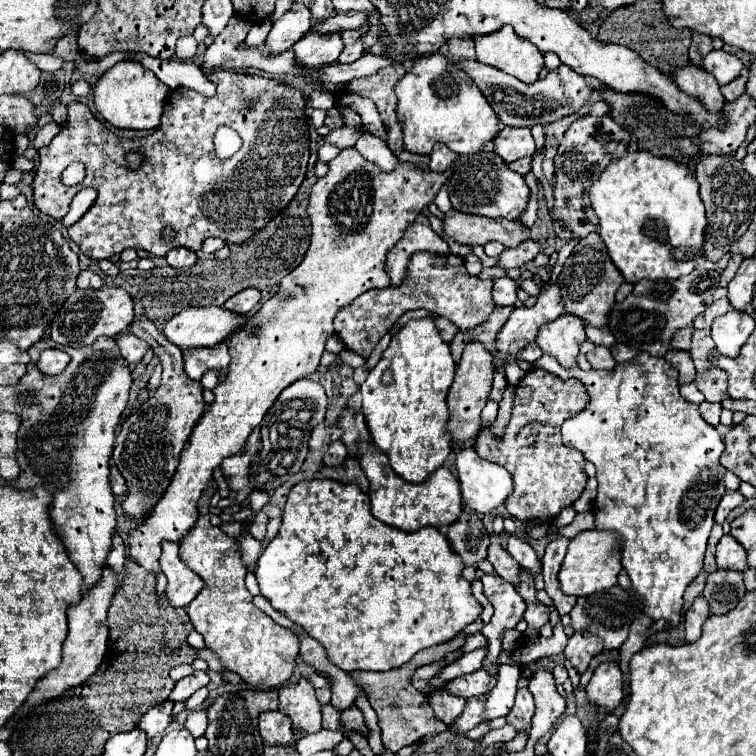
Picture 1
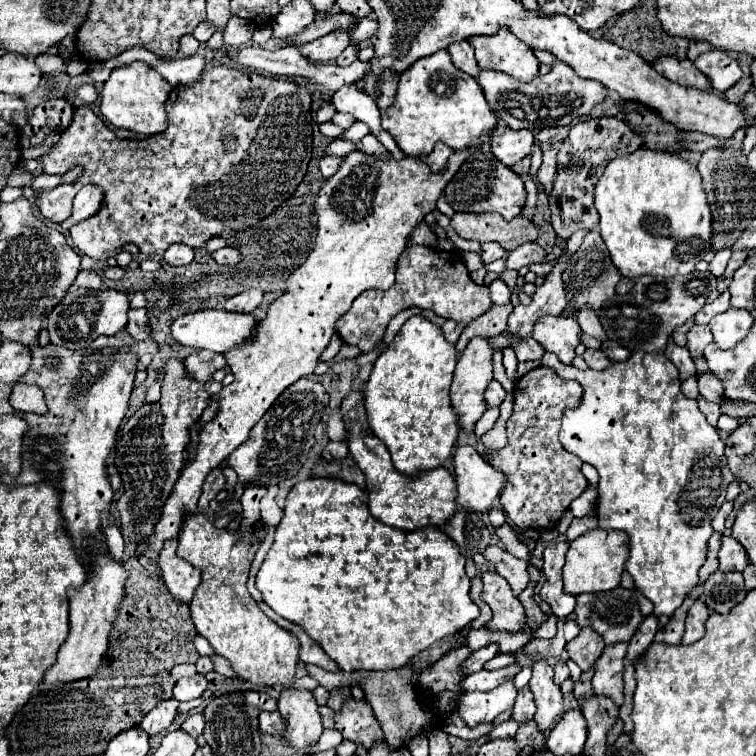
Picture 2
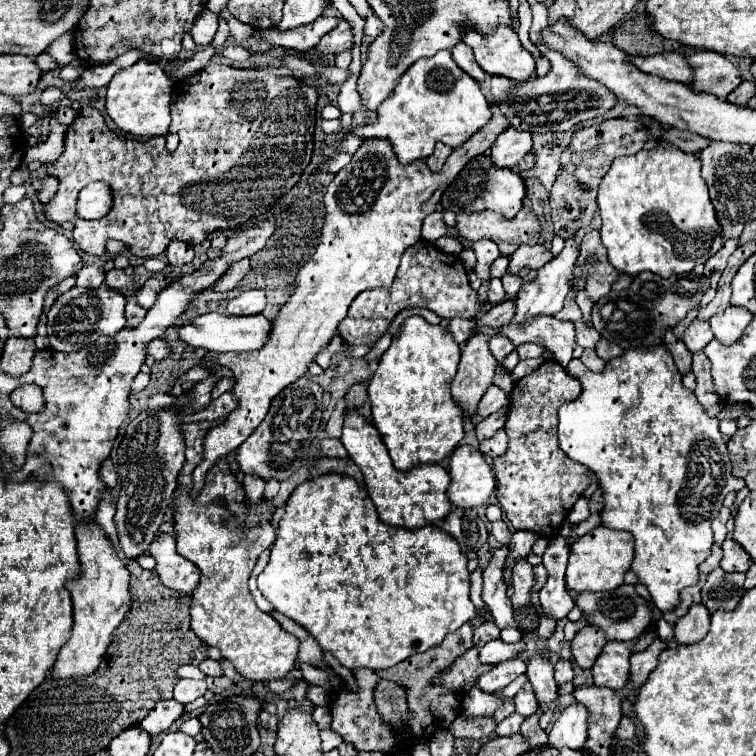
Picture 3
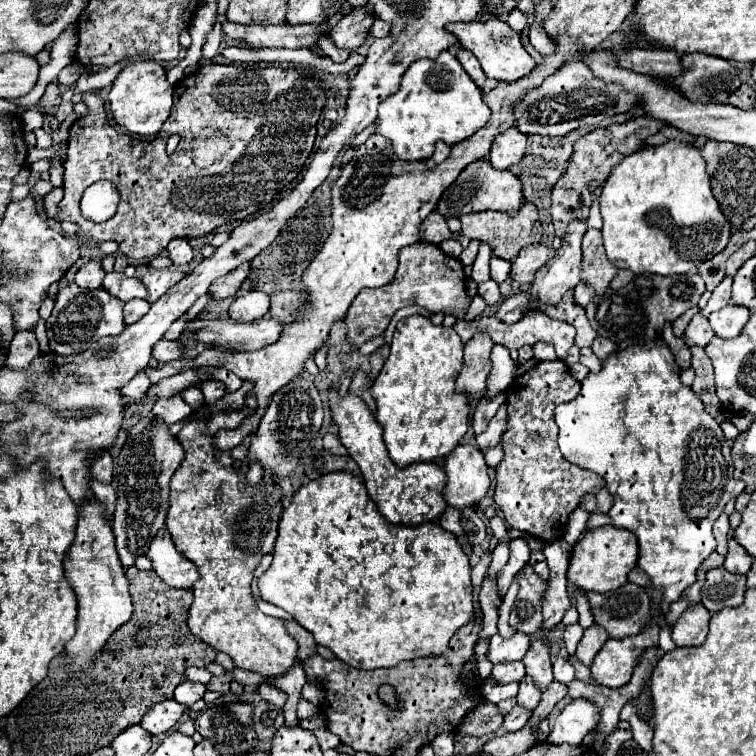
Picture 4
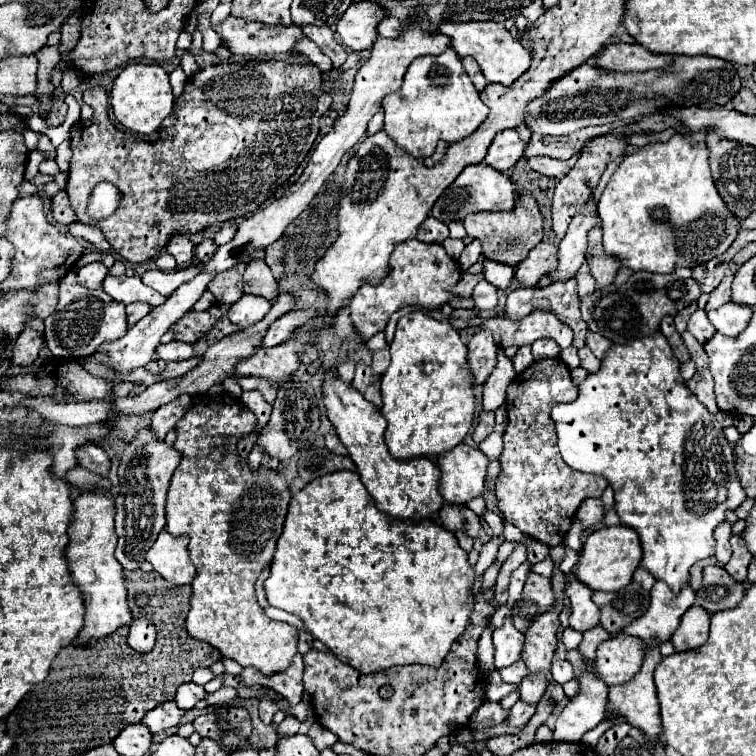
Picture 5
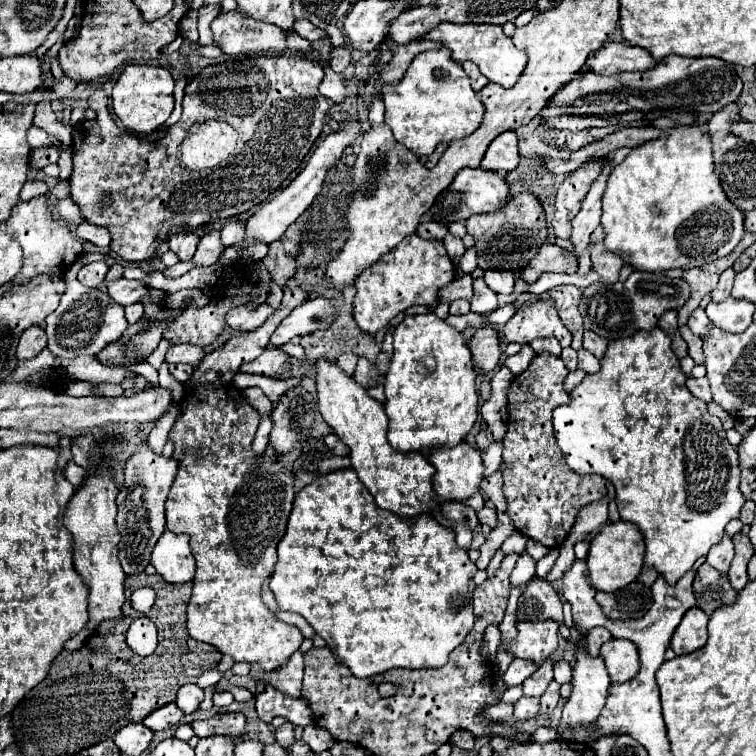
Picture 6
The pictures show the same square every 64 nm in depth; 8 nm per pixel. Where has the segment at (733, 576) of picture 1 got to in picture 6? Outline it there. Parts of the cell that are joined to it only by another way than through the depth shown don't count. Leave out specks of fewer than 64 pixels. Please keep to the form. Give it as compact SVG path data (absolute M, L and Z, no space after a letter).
M702 564L698 568L696 580L694 580L694 594L696 594L696 606L702 608L708 616L722 608L736 602L738 592L732 588L726 574L716 572L710 564Z

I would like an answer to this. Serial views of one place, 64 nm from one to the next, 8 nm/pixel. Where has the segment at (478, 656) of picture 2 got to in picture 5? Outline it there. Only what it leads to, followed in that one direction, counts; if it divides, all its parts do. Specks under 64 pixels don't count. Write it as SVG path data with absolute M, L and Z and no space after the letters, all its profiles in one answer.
M510 614L504 620L504 626L492 634L494 640L494 660L496 668L506 668L520 660L520 652L524 648L524 634L516 630L510 622Z

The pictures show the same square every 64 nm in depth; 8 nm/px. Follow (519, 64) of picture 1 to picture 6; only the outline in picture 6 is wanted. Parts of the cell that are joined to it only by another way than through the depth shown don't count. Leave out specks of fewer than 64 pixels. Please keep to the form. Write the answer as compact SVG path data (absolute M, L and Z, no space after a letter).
M440 22L424 38L440 40L446 48L452 50L456 62L472 60L490 82L496 82L504 88L512 88L516 84L518 76L524 72L526 62L528 62L526 52L520 52L512 44L512 40L502 32L502 26L496 26L496 24L450 24L450 22Z

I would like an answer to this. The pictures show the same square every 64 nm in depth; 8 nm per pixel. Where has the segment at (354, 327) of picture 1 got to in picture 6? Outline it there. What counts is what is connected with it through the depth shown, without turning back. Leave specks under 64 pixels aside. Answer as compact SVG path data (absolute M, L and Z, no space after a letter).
M418 234L404 238L390 254L386 254L374 268L362 272L356 280L354 320L366 334L376 334L388 322L410 306L434 306L440 302L440 288L456 278L456 268L446 254L442 240L422 240Z

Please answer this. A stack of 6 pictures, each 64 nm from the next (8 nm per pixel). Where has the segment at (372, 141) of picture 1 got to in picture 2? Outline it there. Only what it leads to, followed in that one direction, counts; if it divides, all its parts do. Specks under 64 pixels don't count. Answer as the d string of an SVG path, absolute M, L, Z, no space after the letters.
M372 134L364 136L364 138L358 142L358 150L362 150L362 152L368 154L368 156L374 156L374 158L378 158L378 160L384 160L384 162L388 162L388 160L392 158L392 154L382 146L382 142L380 142L376 136L372 136Z

